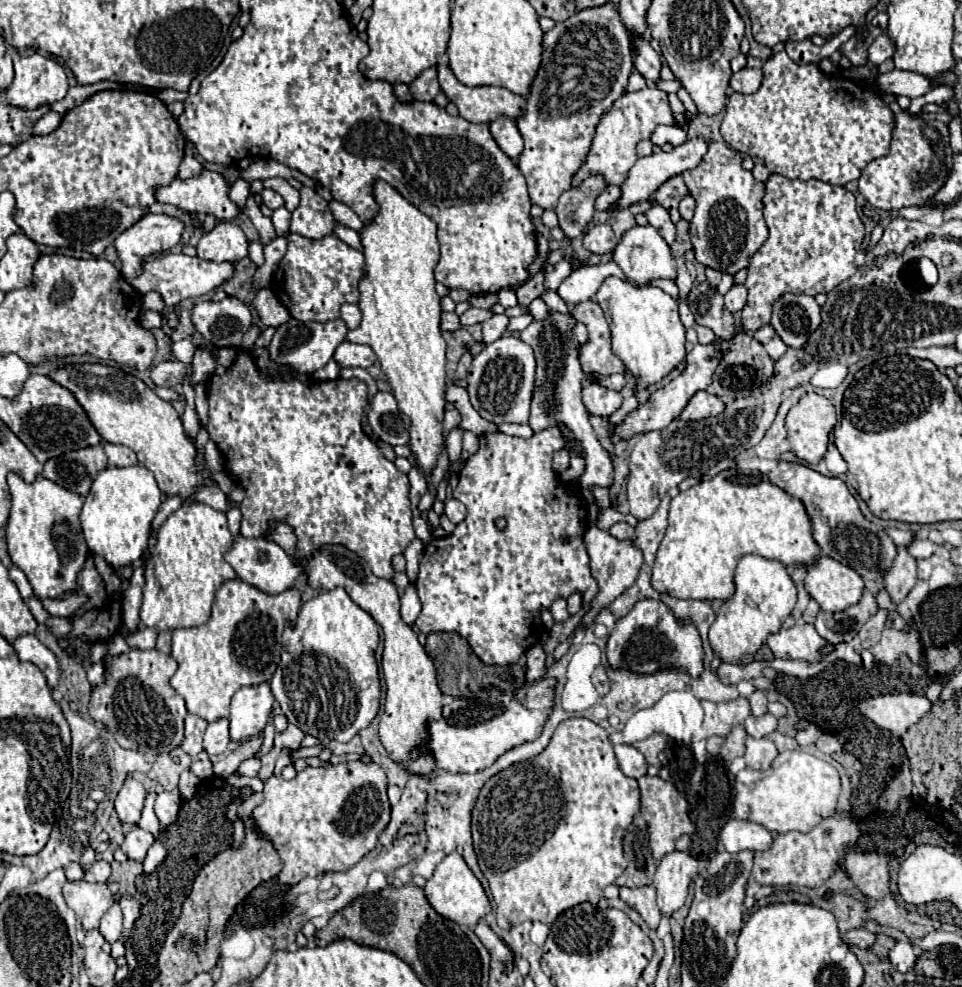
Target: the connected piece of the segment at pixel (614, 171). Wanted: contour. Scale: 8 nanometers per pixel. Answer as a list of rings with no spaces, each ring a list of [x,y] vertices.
[[[646,87],[642,91],[632,91],[626,93],[622,99],[614,103],[614,107],[600,119],[596,127],[596,135],[588,153],[586,163],[580,167],[580,171],[574,175],[572,185],[578,185],[588,177],[588,173],[602,173],[608,181],[608,185],[622,185],[624,179],[628,177],[628,171],[636,163],[636,145],[642,139],[650,139],[652,131],[660,125],[676,125],[674,113],[668,107],[668,97],[664,91],[658,91],[654,87]]]

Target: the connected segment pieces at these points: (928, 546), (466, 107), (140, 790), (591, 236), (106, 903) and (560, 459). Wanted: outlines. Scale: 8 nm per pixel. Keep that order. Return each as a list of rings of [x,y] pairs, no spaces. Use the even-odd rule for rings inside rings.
[[[916,539],[916,541],[908,547],[908,551],[910,551],[910,555],[912,555],[914,559],[928,559],[928,557],[932,557],[932,553],[934,553],[934,545],[932,545],[928,539]]]
[[[438,63],[436,65],[436,71],[438,71],[438,81],[440,81],[440,87],[442,91],[448,95],[448,99],[458,107],[460,115],[472,123],[492,123],[498,115],[508,115],[512,119],[520,117],[522,113],[522,107],[524,107],[524,97],[520,95],[514,95],[510,93],[508,89],[502,89],[502,87],[466,87],[462,85],[450,71],[450,67],[446,63]]]
[[[128,775],[128,779],[124,781],[124,785],[122,785],[122,789],[114,801],[116,813],[118,813],[122,823],[138,823],[140,821],[144,797],[146,797],[144,785],[138,779]]]
[[[598,223],[592,225],[586,233],[584,233],[584,247],[592,253],[608,253],[614,251],[614,247],[618,245],[618,239],[612,231],[612,227],[608,223]]]
[[[66,883],[64,897],[68,907],[72,907],[82,919],[102,919],[106,909],[114,903],[106,883]]]
[[[560,449],[560,451],[556,451],[556,455],[554,455],[554,471],[556,473],[560,473],[560,471],[566,471],[568,467],[570,467],[570,451],[566,451],[566,449]]]

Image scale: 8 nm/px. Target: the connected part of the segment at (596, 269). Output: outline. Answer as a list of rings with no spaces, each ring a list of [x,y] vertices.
[[[614,261],[608,263],[600,263],[600,265],[586,265],[576,269],[572,275],[568,275],[560,287],[558,287],[558,295],[568,303],[568,305],[578,305],[582,301],[594,299],[596,291],[600,289],[602,281],[606,277],[620,277],[623,281],[627,281],[624,273],[620,271],[620,267]]]

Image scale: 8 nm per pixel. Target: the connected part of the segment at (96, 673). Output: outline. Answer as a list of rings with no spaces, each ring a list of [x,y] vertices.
[[[94,664],[86,668],[87,678],[93,685],[101,685],[105,679],[105,669],[102,664]]]

